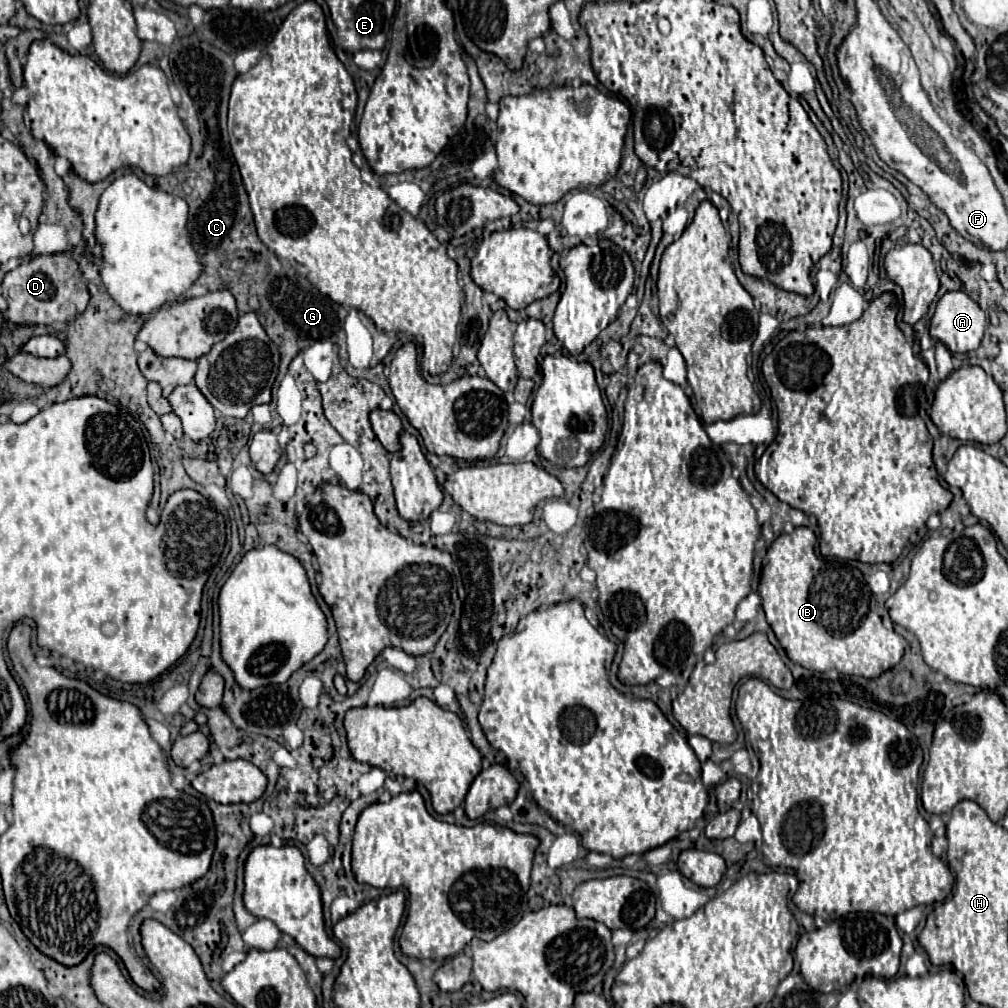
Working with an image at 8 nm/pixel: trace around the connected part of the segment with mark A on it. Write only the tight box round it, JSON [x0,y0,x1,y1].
[931,291,989,353]

